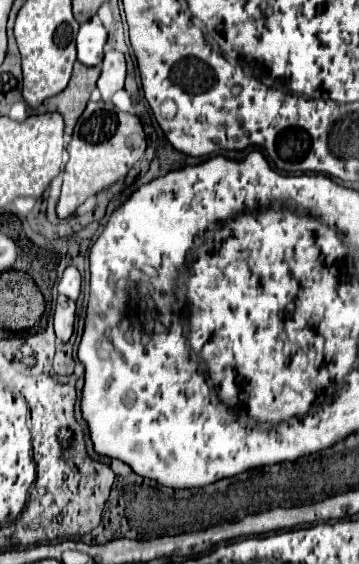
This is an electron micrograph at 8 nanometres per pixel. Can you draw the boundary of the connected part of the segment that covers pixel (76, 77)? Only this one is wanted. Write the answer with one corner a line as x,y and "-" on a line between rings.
76,61
68,87
60,95
54,95
44,101
46,111
62,113
66,123
66,135
72,135
78,117
86,109
90,93
96,89
98,75
100,75
100,67
86,67

